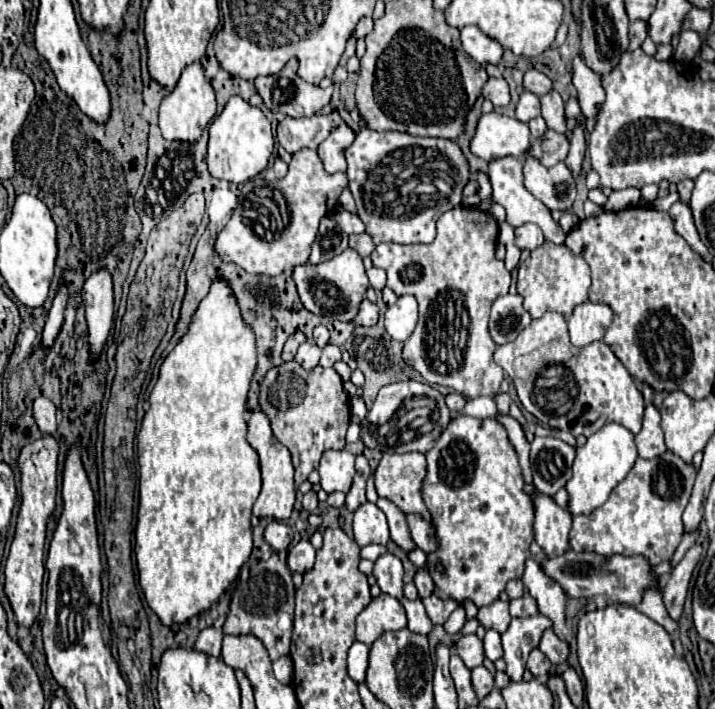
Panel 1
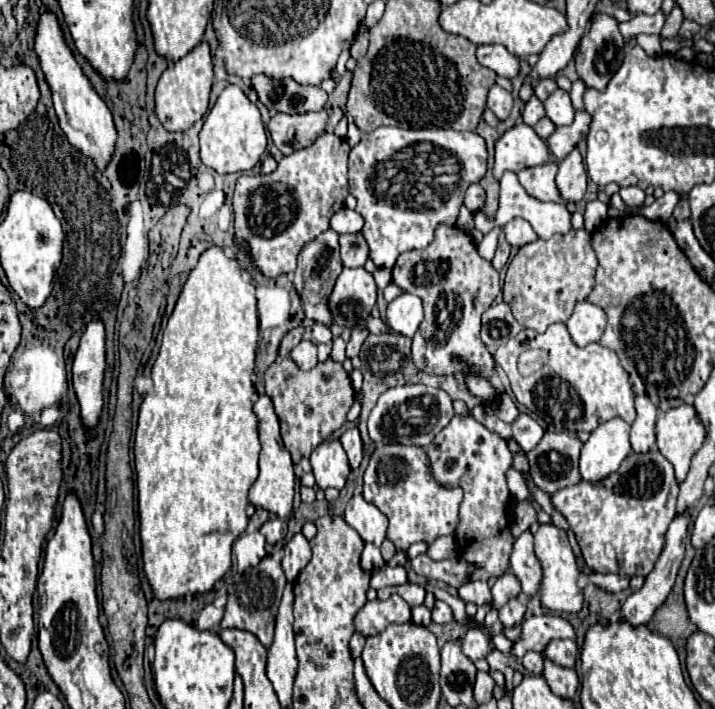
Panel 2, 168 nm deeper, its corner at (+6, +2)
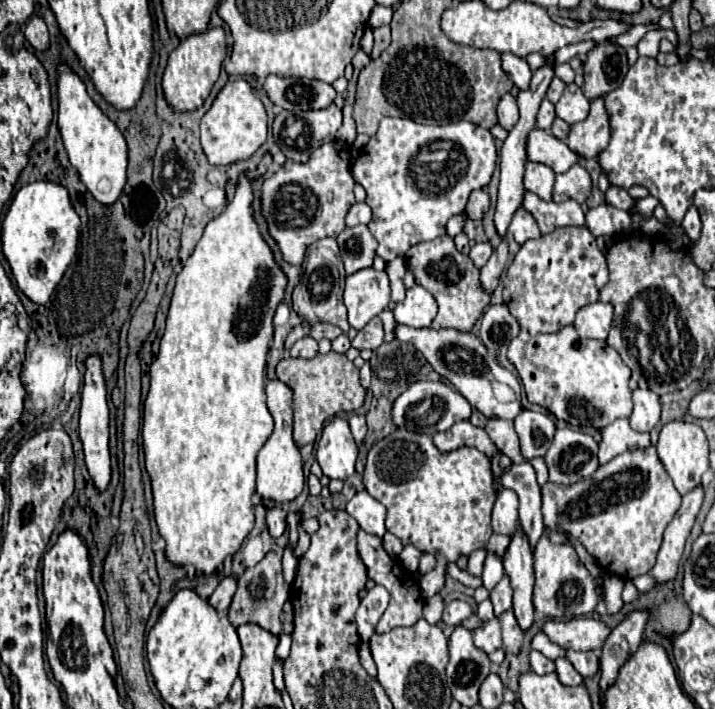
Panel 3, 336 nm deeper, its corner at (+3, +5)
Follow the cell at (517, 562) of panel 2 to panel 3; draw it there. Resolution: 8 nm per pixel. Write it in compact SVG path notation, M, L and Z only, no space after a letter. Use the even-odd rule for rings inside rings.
M529 462L513 464L509 474L501 476L501 486L511 488L519 496L519 522L529 538L531 548L535 548L545 526L541 516L541 486L537 484L535 468Z

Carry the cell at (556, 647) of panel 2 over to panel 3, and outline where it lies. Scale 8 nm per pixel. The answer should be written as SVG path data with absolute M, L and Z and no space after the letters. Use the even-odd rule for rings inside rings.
M567 650L567 660L575 666L575 670L583 676L583 678L593 678L599 670L599 658L595 652L575 652L575 650Z

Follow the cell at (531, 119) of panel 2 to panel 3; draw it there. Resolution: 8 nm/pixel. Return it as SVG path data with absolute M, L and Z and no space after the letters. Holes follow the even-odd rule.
M545 98L541 102L541 108L539 108L539 114L537 114L537 128L543 128L543 130L549 130L551 124L555 120L555 106Z

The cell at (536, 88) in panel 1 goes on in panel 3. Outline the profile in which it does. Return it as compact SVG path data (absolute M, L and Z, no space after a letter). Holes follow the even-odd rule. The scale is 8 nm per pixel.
M553 78L551 86L549 86L549 90L547 90L547 100L551 100L551 102L555 104L555 102L561 98L563 88L565 88L565 82L563 82L563 80L559 80L559 78Z

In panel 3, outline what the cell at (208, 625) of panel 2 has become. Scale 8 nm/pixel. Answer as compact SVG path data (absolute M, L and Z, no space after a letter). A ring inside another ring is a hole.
M233 576L223 578L223 580L219 582L219 586L215 588L215 592L209 596L209 604L215 606L219 612L227 610L229 604L231 604L231 600L233 600L235 590L237 590L237 582L235 582L235 578L233 578Z

